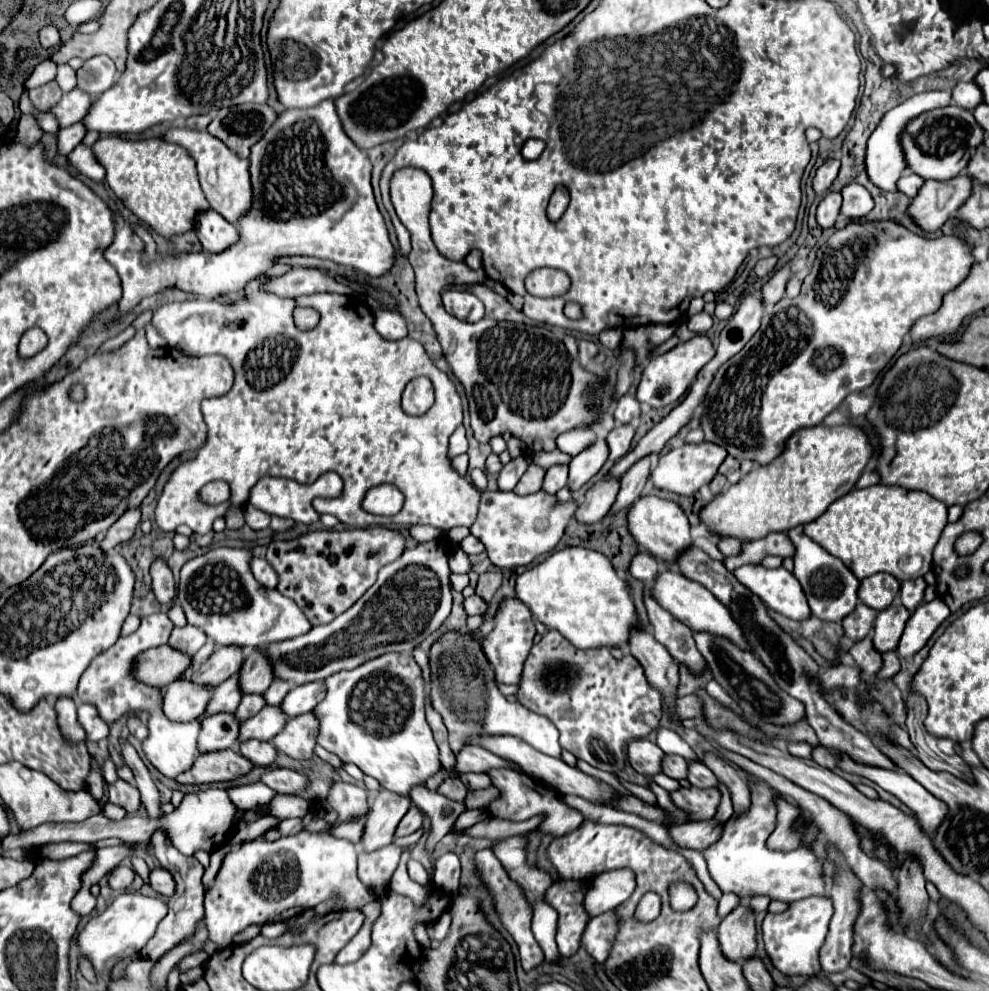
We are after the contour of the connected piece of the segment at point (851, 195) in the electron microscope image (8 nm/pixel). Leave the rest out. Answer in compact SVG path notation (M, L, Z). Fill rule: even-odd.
M850 183L842 189L842 197L844 197L844 203L842 203L842 215L848 217L848 219L860 219L864 215L868 215L874 207L874 199L872 195L860 187L858 183Z

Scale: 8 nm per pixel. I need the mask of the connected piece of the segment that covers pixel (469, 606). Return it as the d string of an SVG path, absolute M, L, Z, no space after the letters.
M478 595L466 597L466 599L464 599L464 611L466 611L466 615L484 615L486 603L484 603Z

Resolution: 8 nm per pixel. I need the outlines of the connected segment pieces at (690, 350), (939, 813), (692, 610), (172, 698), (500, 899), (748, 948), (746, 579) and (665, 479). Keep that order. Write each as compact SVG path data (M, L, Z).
M694 335L686 343L678 343L672 351L658 355L648 361L648 365L642 371L642 381L638 385L636 399L640 403L646 403L650 407L664 407L674 401L678 401L686 389L694 383L698 371L714 357L714 345L706 335Z
M842 755L842 761L838 767L844 771L862 775L862 777L874 781L876 785L880 785L882 789L890 791L892 795L896 795L906 807L910 807L914 811L914 817L918 819L922 831L936 831L936 827L940 827L940 823L944 821L944 815L948 813L948 807L944 807L944 803L940 803L940 799L936 799L930 791L926 791L908 773L858 765L846 755Z
M662 571L652 585L652 595L666 611L676 615L676 619L686 623L692 631L724 635L724 639L732 639L736 643L736 647L744 647L744 651L752 651L752 645L748 643L748 639L744 639L744 631L740 631L740 627L732 619L728 607L724 607L704 585L686 579L678 571Z
M174 681L166 687L162 711L170 721L186 723L200 717L212 697L210 687L194 685L192 681Z
M486 848L476 853L475 855L477 874L481 881L484 881L492 895L496 897L496 907L498 907L498 913L502 917L502 923L506 925L506 929L512 933L514 941L518 943L520 947L520 957L522 957L522 967L530 969L530 967L536 967L542 959L542 951L538 949L536 943L532 943L532 929L530 929L530 919L532 919L532 907L528 905L528 901L524 899L520 887L510 879L508 873L495 857L490 848Z
M738 905L718 927L720 951L726 959L742 963L756 955L756 927L750 907Z
M742 565L734 571L734 577L770 609L788 619L802 621L812 615L798 579L784 567L766 569L762 565Z
M708 441L694 443L694 445L684 443L680 447L670 449L664 455L660 455L658 465L650 473L650 481L656 489L664 489L664 491L678 493L678 495L694 495L702 485L712 481L712 477L718 473L720 463L724 461L724 457L726 457L724 447L720 447L716 443L708 443Z

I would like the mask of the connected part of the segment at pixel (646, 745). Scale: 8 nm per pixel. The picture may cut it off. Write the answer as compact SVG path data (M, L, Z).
M638 739L638 741L632 741L630 747L628 747L628 761L632 765L634 771L642 773L642 775L656 775L660 773L660 763L664 759L664 751L648 741L648 739Z

